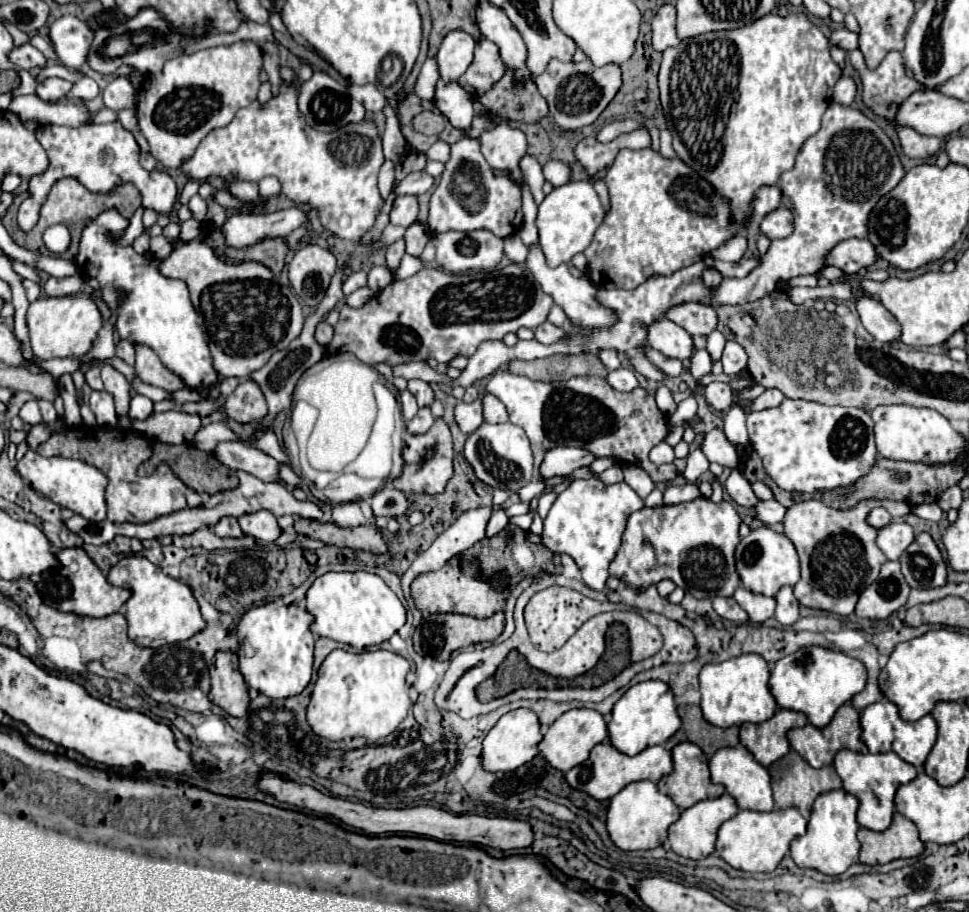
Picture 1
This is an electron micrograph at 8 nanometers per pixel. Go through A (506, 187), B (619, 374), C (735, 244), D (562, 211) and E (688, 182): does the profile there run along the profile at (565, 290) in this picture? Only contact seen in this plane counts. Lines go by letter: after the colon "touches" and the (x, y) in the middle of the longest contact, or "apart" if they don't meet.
A: apart
B: apart
C: apart
D: touches (547, 262)
E: touches (591, 282)

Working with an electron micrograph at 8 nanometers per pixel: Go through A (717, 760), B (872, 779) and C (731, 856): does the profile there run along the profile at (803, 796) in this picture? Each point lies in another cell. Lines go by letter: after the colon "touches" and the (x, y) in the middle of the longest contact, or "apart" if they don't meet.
A: touches (771, 786)
B: touches (838, 775)
C: touches (793, 807)

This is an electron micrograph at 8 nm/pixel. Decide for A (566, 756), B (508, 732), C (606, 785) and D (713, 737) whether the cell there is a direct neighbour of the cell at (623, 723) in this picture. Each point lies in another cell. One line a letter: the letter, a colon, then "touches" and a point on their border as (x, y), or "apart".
A: touches (607, 728)
B: apart
C: touches (636, 753)
D: touches (679, 728)

